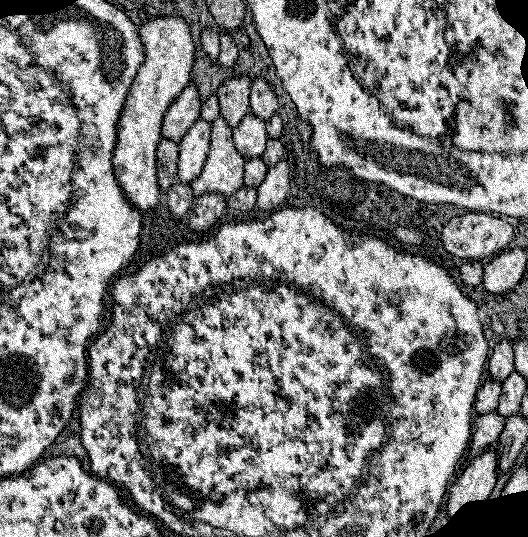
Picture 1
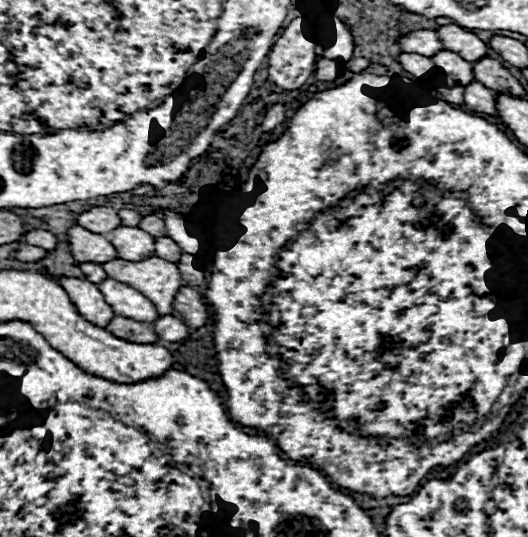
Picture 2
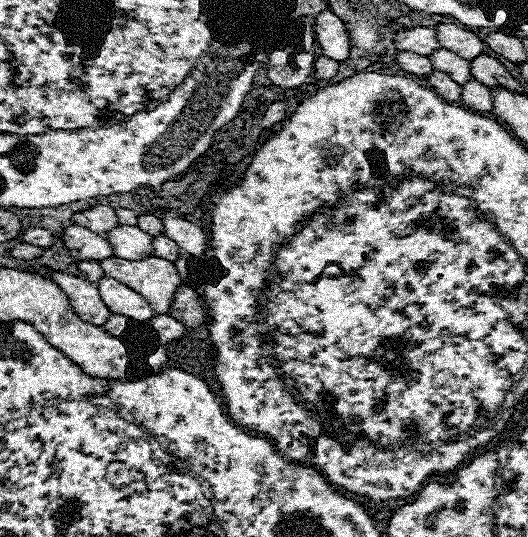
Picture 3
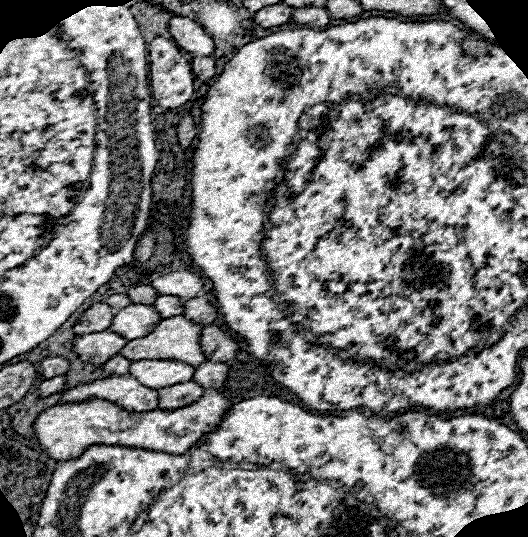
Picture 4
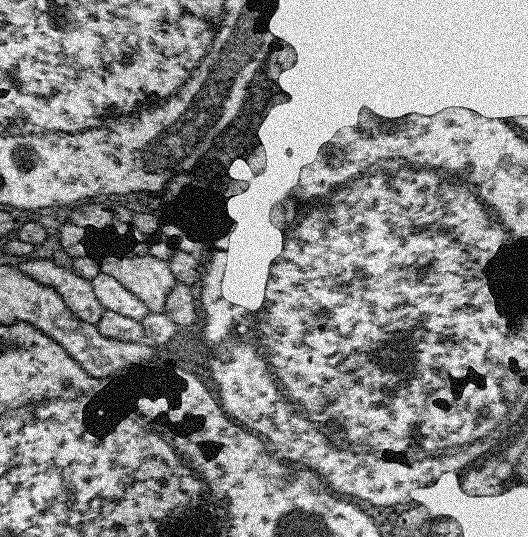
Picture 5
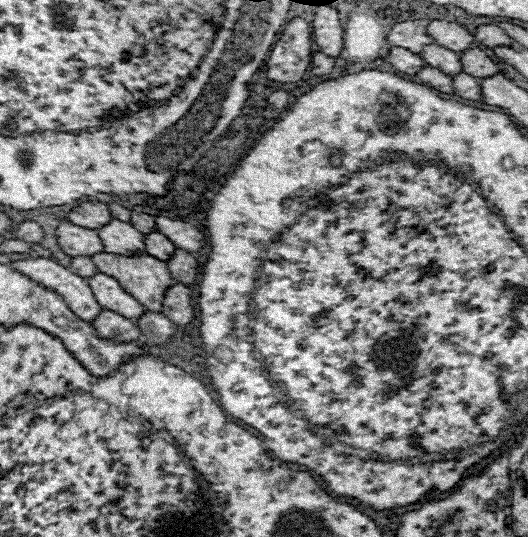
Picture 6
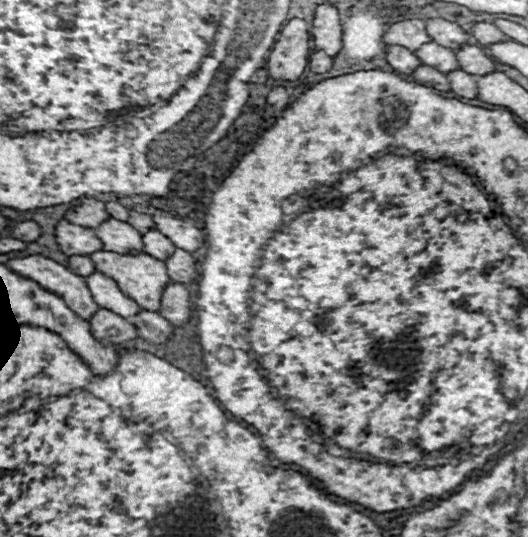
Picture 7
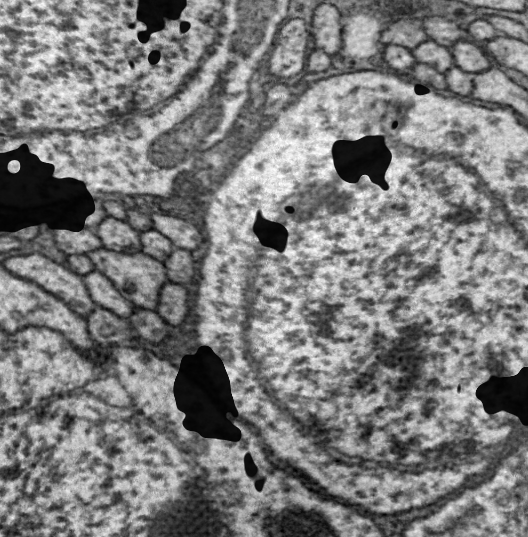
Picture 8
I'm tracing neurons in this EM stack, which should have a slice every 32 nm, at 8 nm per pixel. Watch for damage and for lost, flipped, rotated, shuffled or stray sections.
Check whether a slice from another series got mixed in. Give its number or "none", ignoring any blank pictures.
none

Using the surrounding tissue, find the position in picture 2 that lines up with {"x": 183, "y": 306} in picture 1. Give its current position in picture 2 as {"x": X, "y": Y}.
{"x": 277, "y": 357}

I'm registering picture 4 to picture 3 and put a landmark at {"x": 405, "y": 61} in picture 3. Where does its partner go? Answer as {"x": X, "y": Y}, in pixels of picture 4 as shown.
{"x": 268, "y": 18}

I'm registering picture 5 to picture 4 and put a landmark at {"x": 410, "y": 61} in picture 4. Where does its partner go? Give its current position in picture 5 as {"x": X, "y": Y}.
{"x": 500, "y": 176}

